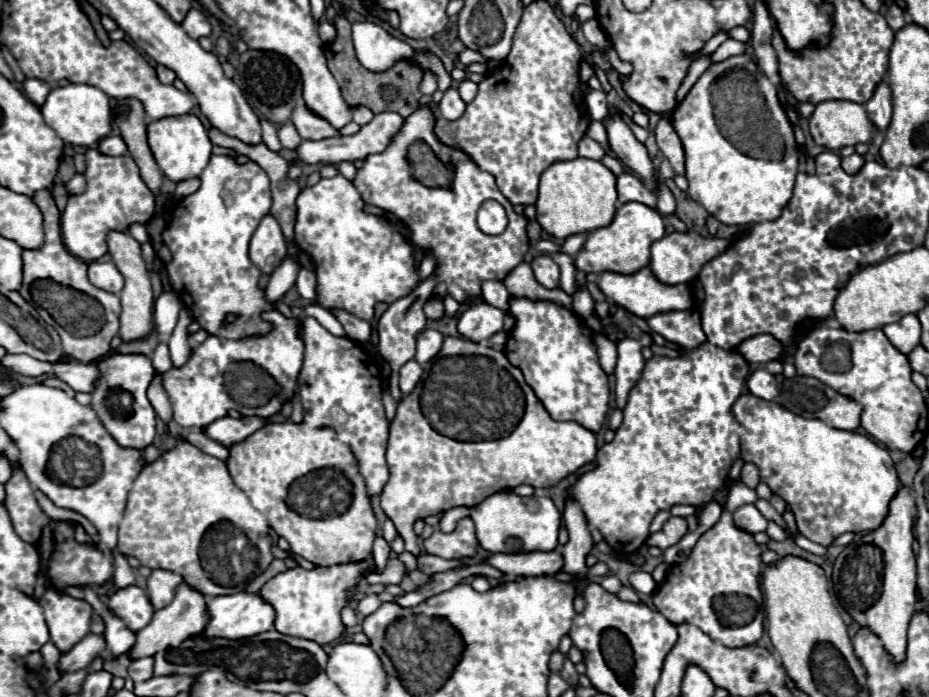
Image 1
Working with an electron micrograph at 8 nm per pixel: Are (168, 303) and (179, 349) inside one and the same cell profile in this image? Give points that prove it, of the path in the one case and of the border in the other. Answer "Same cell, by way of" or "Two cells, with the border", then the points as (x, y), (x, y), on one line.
Two cells, with the border (166, 341), (178, 322), (180, 311), (185, 309)

